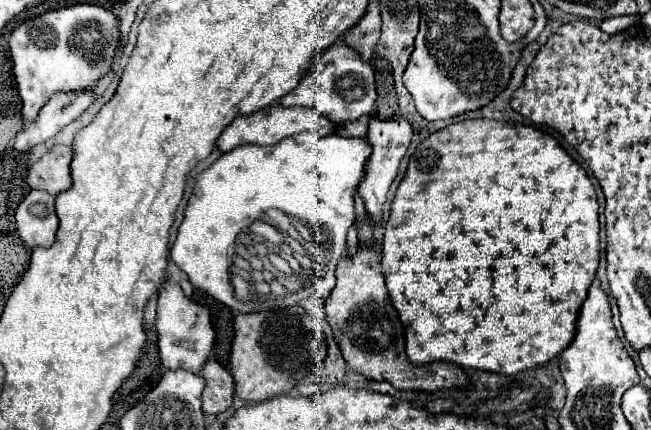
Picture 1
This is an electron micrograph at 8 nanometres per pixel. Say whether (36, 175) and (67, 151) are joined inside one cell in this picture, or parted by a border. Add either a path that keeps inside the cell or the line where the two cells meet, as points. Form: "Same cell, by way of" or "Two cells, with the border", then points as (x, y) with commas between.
Same cell, by way of (64, 160)

